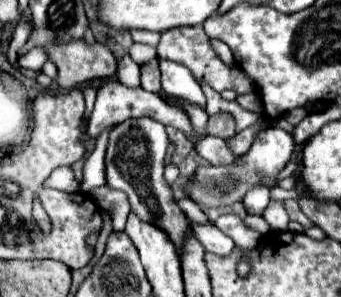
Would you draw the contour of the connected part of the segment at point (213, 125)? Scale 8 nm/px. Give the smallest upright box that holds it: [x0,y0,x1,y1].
[208,113,236,139]

